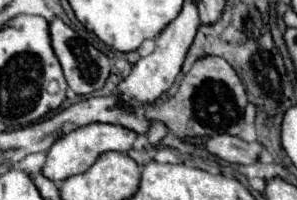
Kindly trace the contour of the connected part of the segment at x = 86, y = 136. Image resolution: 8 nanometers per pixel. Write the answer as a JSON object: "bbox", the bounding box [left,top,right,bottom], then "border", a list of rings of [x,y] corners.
{"bbox":[43,124,137,182],"border":[[[87,124],[81,128],[75,128],[63,136],[59,136],[53,146],[47,150],[47,160],[43,166],[43,176],[47,176],[53,182],[65,180],[69,176],[75,174],[83,174],[99,154],[109,152],[109,150],[117,150],[117,152],[129,152],[133,142],[135,142],[137,134],[133,130],[127,130],[123,126],[115,126],[115,124]]]}

